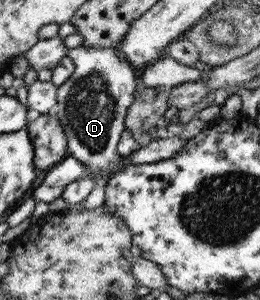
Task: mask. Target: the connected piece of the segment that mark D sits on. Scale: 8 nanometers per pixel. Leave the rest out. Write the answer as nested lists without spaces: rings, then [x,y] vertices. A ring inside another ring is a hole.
[[[81,45],[78,49],[69,49],[68,57],[73,59],[75,73],[57,87],[57,102],[53,112],[66,133],[68,155],[89,167],[91,177],[97,184],[97,177],[101,173],[107,173],[123,160],[116,146],[126,130],[126,111],[134,101],[136,85],[140,81],[134,67],[116,48],[88,48]]]

